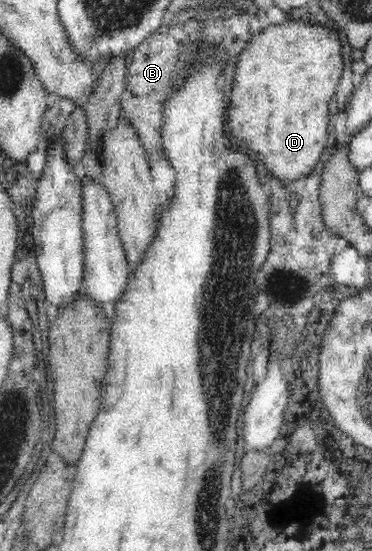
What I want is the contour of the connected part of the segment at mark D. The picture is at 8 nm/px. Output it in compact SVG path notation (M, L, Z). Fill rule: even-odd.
M284 21L282 25L269 25L264 29L254 33L252 39L246 43L245 48L240 52L238 65L236 65L236 77L234 77L234 85L232 85L232 93L230 93L229 105L232 109L227 111L227 133L236 141L242 141L246 145L248 151L252 151L252 155L264 165L266 173L272 174L279 183L290 183L294 180L303 180L309 177L314 167L318 164L322 151L327 147L328 140L328 103L335 96L338 82L340 81L343 64L340 51L340 32L334 29L326 29L320 25L310 25L304 21Z

